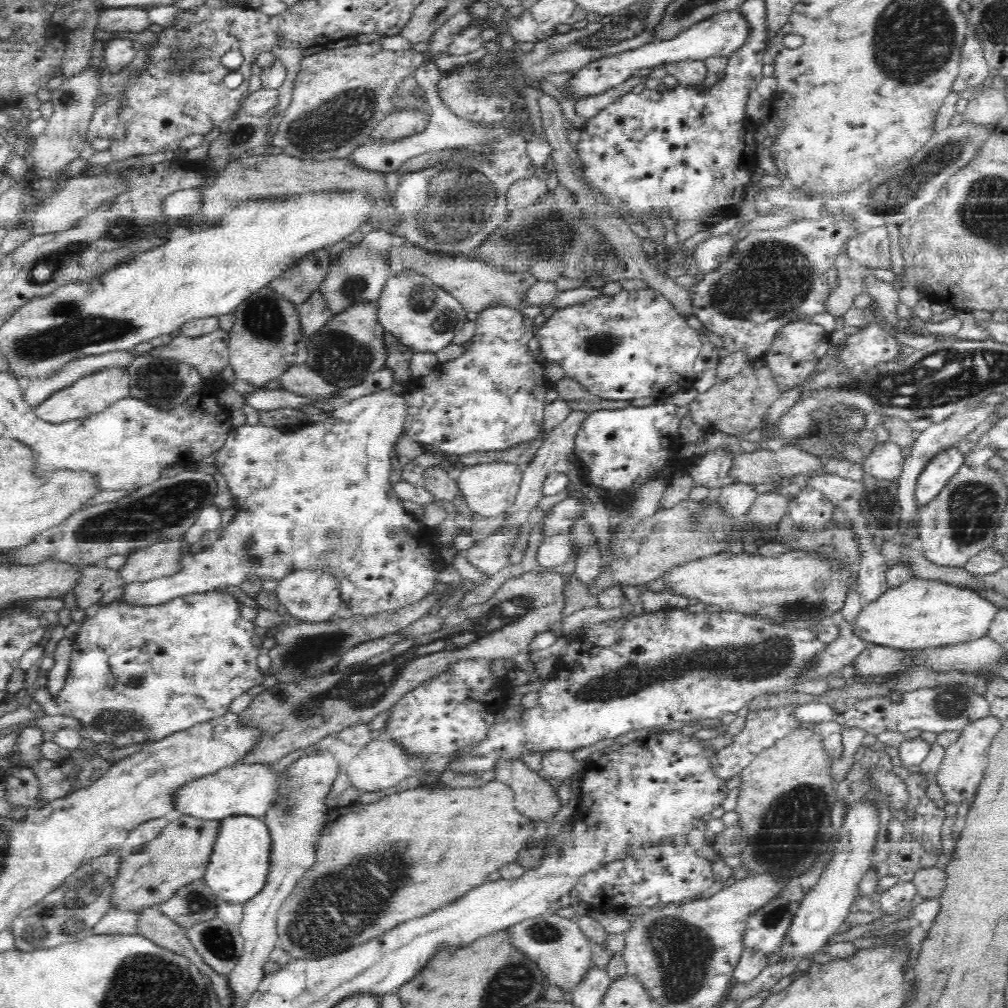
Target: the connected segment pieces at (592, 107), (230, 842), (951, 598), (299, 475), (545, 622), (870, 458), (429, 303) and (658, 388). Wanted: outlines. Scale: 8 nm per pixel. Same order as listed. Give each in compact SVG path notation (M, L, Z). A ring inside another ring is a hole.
M632 77L628 78L622 85L612 89L607 89L603 93L597 95L582 96L582 98L574 99L574 112L580 118L592 118L596 116L600 110L606 108L608 104L618 100L620 96L626 92L632 91L635 85L644 82L647 78Z
M250 815L227 816L222 819L203 879L222 902L244 906L266 886L272 864L272 852L272 835L263 818Z
M910 577L900 585L884 589L868 601L866 606L861 606L858 616L854 618L853 632L861 640L881 646L890 646L900 649L929 648L934 645L950 645L958 641L968 641L974 637L988 634L992 620L996 615L996 607L988 599L970 591L966 587L942 582L937 578Z
M391 389L381 390L380 392L373 392L368 396L353 400L349 403L342 403L336 405L336 409L332 412L333 415L328 417L324 422L310 424L306 428L301 428L300 431L291 432L289 434L283 433L277 426L264 426L261 422L256 425L243 424L235 428L230 435L226 437L222 448L215 456L214 465L218 472L224 477L228 491L235 496L234 508L236 510L233 521L218 534L216 540L203 551L194 554L185 553L183 556L184 568L178 574L160 577L150 580L130 580L125 582L124 593L118 602L126 603L132 606L148 606L154 604L162 604L167 600L172 600L176 596L190 594L190 592L210 592L220 590L221 587L227 585L239 585L246 576L255 574L259 579L266 580L274 578L280 580L286 572L290 572L294 568L302 568L303 565L318 565L318 567L325 567L333 569L336 572L337 579L341 581L341 600L342 605L349 606L354 615L371 616L376 612L384 610L394 610L400 608L404 604L410 604L414 600L420 600L430 588L436 584L434 579L436 574L444 568L444 559L440 556L432 556L427 554L425 548L420 545L420 536L431 532L420 520L415 516L406 512L400 502L400 498L394 494L394 489L390 484L390 450L394 447L394 440L403 435L404 422L406 422L406 399L402 392L393 392ZM248 556L253 556L258 562L255 565L250 565Z
M556 572L524 573L518 578L504 583L493 595L481 603L482 612L477 618L466 619L459 626L436 630L415 638L400 640L385 652L369 660L349 665L344 669L332 670L320 676L310 676L300 681L280 681L266 694L252 697L245 709L240 712L242 720L249 724L264 725L265 740L252 756L242 760L248 762L277 762L286 754L314 744L333 733L339 733L356 722L369 722L380 712L390 710L404 696L409 695L418 686L432 681L435 676L448 671L454 664L490 663L496 659L510 659L519 664L523 674L533 672L534 664L529 662L529 648L538 634L549 631L549 627L560 620L564 608L564 577Z
M890 441L875 446L862 462L867 476L889 481L901 477L904 463L900 447Z
M400 268L393 272L376 301L379 323L414 352L431 350L436 353L450 344L454 334L468 322L468 312L458 298L434 282L432 277L414 268Z
M657 289L620 290L618 294L598 297L588 301L568 304L555 312L547 324L537 328L545 358L562 366L570 378L574 378L584 390L606 400L632 400L633 403L670 400L676 392L693 388L696 372L692 369L702 342L700 333L688 326L686 319L678 314L672 303Z

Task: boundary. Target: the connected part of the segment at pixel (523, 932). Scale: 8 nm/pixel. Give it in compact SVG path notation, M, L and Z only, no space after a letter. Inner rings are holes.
M544 914L511 927L517 947L537 960L550 984L559 986L566 992L576 988L595 967L592 962L592 941L579 927L576 919Z

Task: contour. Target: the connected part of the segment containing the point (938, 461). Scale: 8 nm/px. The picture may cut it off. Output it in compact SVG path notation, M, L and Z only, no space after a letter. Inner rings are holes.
M958 442L943 445L938 452L932 452L927 457L926 464L918 472L915 484L915 498L924 505L934 498L934 494L950 480L950 476L964 464L964 455L958 447Z

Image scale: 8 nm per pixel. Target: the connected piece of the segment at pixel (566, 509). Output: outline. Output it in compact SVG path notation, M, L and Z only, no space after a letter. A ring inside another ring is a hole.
M567 497L553 505L547 510L539 522L540 531L544 537L551 537L555 534L566 532L572 524L572 518L583 512L582 505L578 499Z

